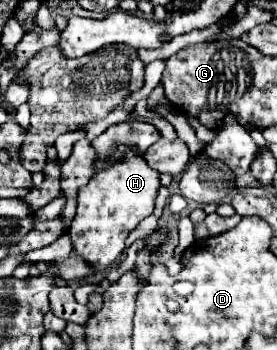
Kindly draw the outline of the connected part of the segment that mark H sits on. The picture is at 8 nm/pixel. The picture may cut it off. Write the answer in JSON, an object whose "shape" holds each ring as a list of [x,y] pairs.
{"shape":[[[134,146],[128,148],[122,160],[96,172],[94,180],[80,188],[76,216],[70,224],[70,238],[74,250],[86,258],[94,272],[106,270],[126,248],[128,234],[154,212],[156,196],[160,188],[160,172],[152,170],[144,154]]]}

